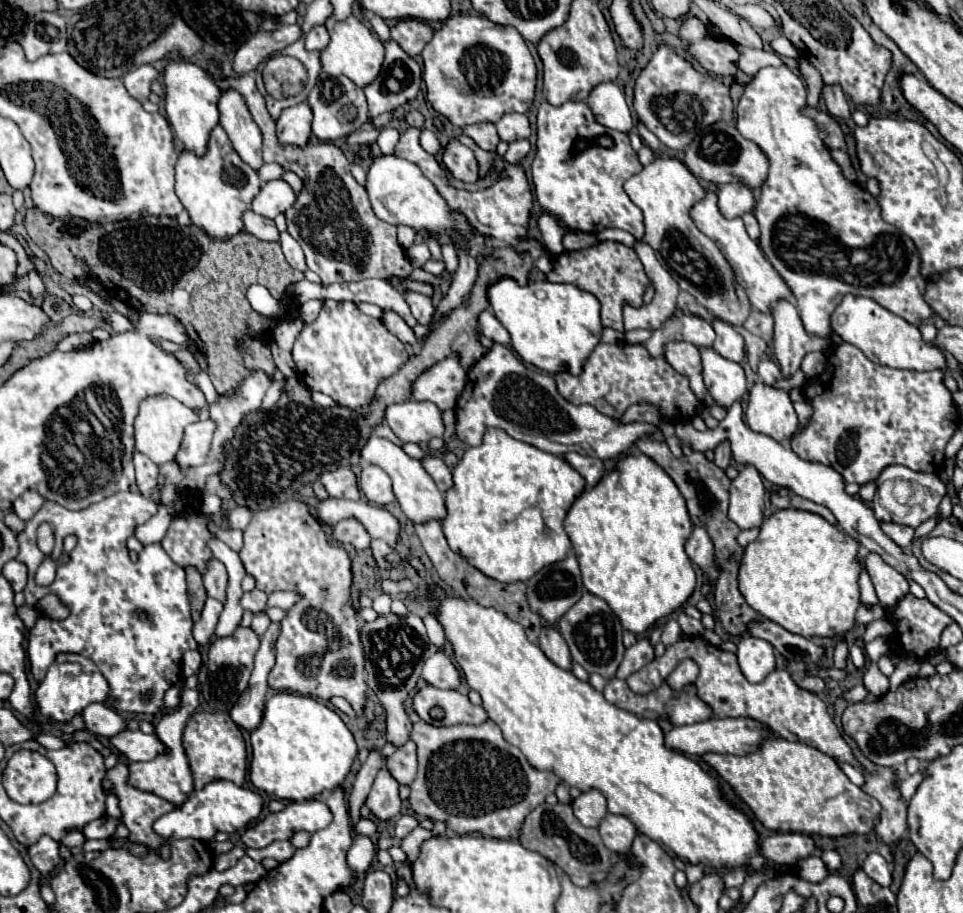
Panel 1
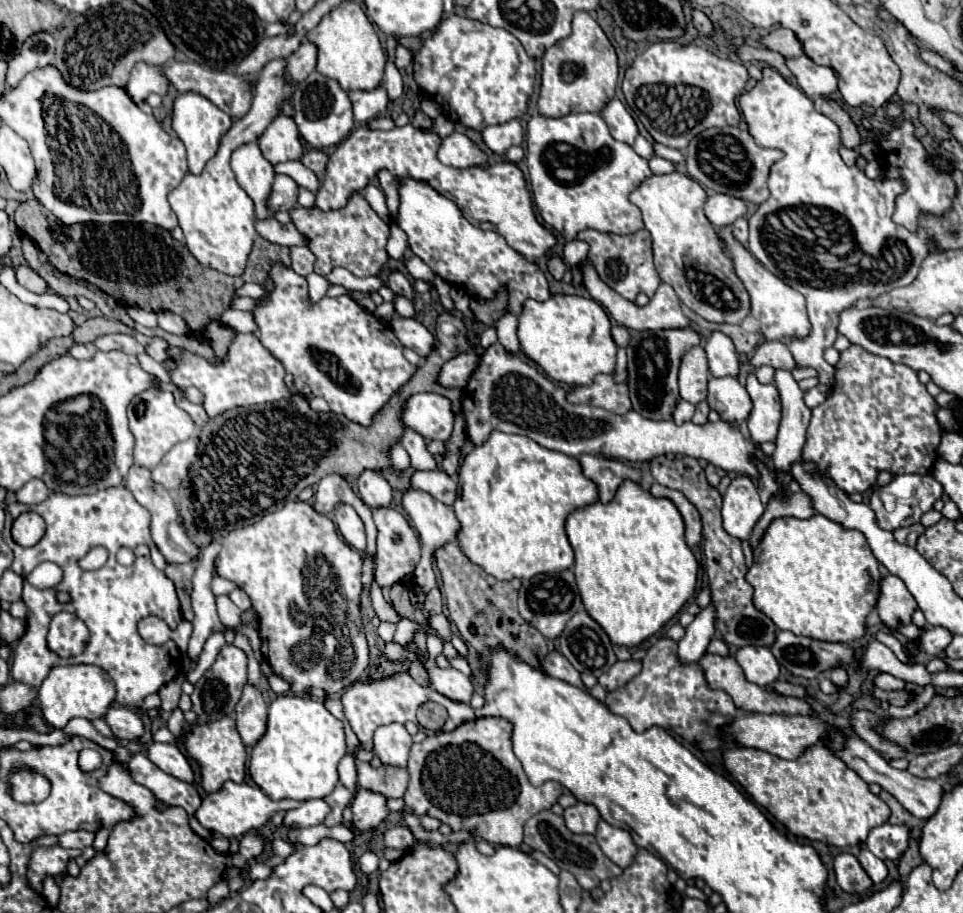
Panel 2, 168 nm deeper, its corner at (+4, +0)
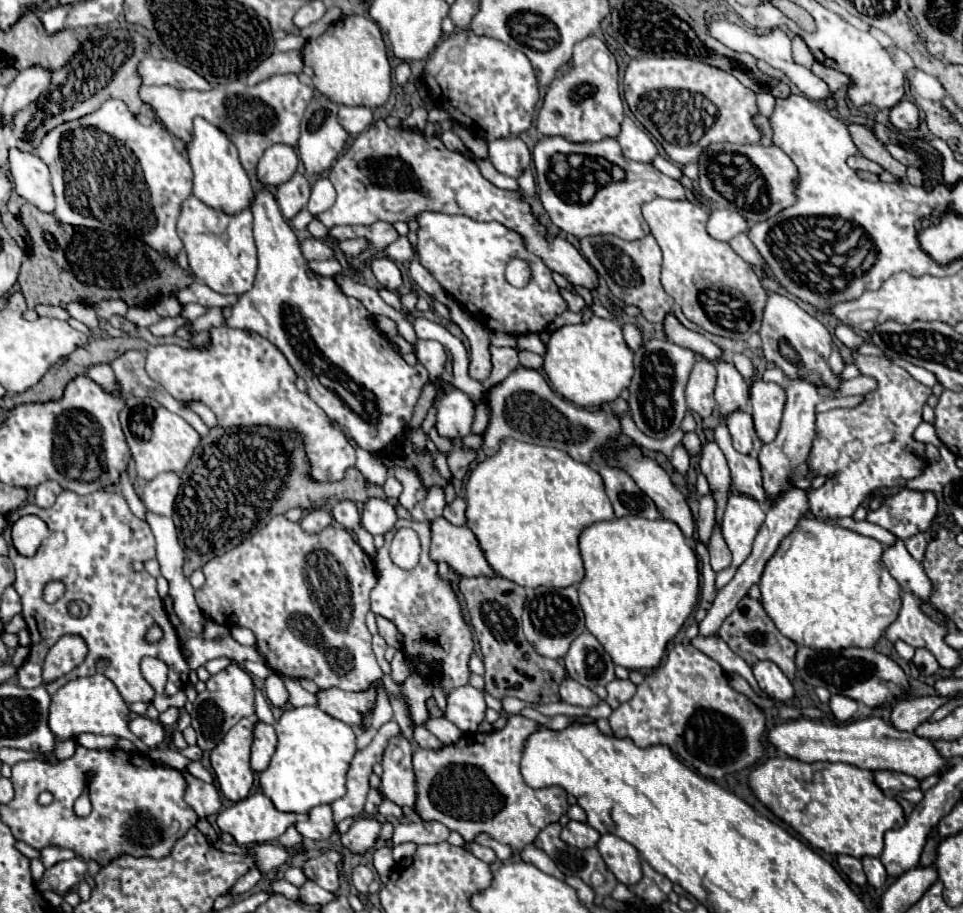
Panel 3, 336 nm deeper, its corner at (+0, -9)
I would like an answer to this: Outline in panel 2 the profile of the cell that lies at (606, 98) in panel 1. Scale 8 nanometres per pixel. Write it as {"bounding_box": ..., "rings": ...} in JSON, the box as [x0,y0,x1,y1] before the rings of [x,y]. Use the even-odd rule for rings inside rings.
{"bounding_box":[601,96,639,144],"rings":[[[613,96],[605,104],[605,108],[601,110],[601,116],[607,122],[607,126],[611,130],[611,136],[615,140],[625,142],[625,144],[633,144],[633,140],[639,134],[639,130],[637,130],[635,120],[631,118],[631,114],[627,112],[627,108],[621,104],[621,100],[617,96]]]}

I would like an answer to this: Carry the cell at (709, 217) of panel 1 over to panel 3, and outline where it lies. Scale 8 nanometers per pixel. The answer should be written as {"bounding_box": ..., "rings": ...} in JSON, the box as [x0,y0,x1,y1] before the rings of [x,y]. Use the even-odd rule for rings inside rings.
{"bounding_box":[759,293,845,389],"rings":[[[769,293],[759,335],[763,341],[765,359],[775,363],[787,379],[807,381],[807,373],[817,373],[809,379],[811,385],[829,389],[837,389],[841,385],[841,375],[837,373],[843,371],[845,363],[839,349],[833,343],[831,333],[813,315],[803,311],[795,301],[779,293]]]}

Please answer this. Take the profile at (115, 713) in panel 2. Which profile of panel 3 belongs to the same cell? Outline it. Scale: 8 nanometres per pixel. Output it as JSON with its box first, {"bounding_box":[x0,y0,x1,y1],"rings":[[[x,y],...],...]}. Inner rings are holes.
{"bounding_box":[129,717,165,747],"rings":[[[135,717],[129,723],[129,729],[149,747],[157,747],[165,739],[165,727],[159,721],[151,721],[149,717]]]}

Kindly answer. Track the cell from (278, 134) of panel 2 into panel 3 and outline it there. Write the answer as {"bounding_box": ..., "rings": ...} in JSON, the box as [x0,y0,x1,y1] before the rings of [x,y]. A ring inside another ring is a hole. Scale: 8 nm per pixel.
{"bounding_box":[257,145,299,187],"rings":[[[273,145],[269,147],[259,165],[257,165],[257,179],[267,187],[277,187],[279,183],[285,183],[291,179],[291,175],[297,171],[299,159],[295,149],[289,145]]]}

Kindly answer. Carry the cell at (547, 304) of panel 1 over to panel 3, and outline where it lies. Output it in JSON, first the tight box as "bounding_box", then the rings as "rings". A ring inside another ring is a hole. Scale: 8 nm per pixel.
{"bounding_box":[543,317,635,407],"rings":[[[601,317],[551,331],[543,369],[553,389],[579,407],[603,407],[613,403],[621,397],[621,391],[629,387],[631,375],[635,373],[633,351],[627,347],[621,327]]]}

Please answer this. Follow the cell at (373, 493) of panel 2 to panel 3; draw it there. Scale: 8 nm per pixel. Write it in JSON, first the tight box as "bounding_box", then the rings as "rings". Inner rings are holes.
{"bounding_box":[361,499,397,535],"rings":[[[369,499],[365,503],[363,515],[361,515],[361,525],[371,535],[385,535],[387,531],[391,531],[395,521],[397,521],[397,515],[395,515],[395,509],[391,503],[387,503],[383,499]]]}

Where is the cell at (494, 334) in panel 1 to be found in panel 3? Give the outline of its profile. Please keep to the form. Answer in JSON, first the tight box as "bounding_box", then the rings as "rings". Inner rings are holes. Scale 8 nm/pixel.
{"bounding_box":[519,351,543,369],"rings":[[[521,351],[519,361],[527,369],[541,369],[543,367],[543,357],[537,353],[531,353],[531,351]]]}

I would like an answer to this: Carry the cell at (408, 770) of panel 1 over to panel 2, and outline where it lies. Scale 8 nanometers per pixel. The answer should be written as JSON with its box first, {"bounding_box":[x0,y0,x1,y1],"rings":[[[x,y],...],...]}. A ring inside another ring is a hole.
{"bounding_box":[357,760,409,798],"rings":[[[357,760],[357,778],[359,778],[359,786],[363,788],[381,792],[387,798],[403,798],[409,782],[409,772],[407,768],[387,766],[387,764],[373,768],[369,762]]]}

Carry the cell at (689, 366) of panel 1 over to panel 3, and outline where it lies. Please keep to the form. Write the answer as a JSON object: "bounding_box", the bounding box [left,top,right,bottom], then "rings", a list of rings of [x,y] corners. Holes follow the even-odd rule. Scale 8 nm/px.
{"bounding_box":[685,359,717,417],"rings":[[[699,359],[689,375],[685,397],[687,397],[687,407],[701,417],[709,417],[717,405],[713,397],[715,381],[717,381],[715,365],[707,359]]]}

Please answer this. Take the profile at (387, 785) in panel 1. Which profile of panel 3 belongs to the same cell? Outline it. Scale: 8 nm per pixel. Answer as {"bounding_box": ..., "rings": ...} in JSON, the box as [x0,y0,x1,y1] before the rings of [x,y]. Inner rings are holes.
{"bounding_box":[341,817,381,855],"rings":[[[359,817],[351,825],[351,829],[345,835],[341,835],[341,843],[345,849],[349,849],[357,855],[363,855],[375,845],[379,831],[381,831],[381,823],[377,819]]]}

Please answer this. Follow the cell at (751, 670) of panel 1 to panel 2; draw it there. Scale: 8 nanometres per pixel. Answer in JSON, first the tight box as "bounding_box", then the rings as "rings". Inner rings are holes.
{"bounding_box":[735,646,779,686],"rings":[[[765,646],[737,648],[735,660],[743,668],[745,678],[757,686],[769,686],[779,676],[779,664],[771,650]]]}

